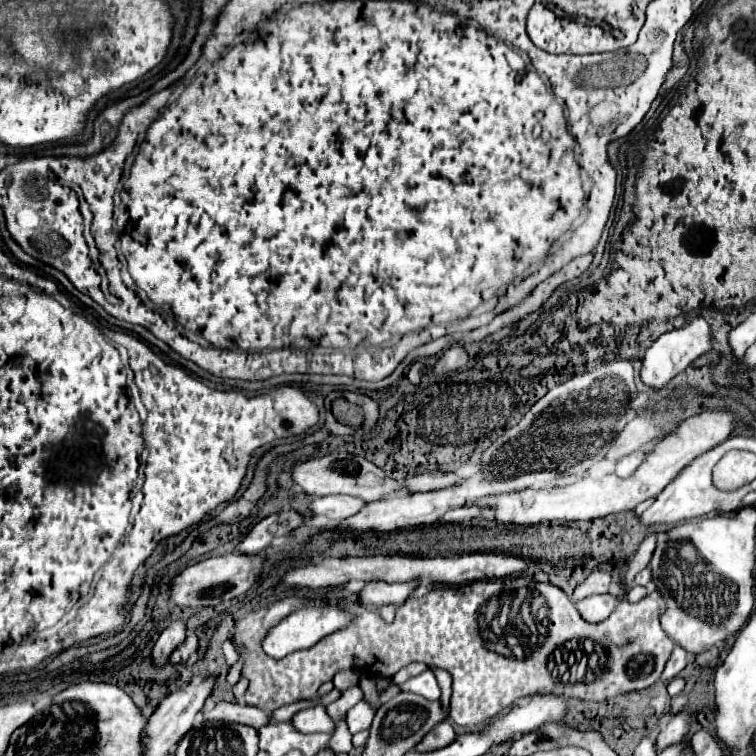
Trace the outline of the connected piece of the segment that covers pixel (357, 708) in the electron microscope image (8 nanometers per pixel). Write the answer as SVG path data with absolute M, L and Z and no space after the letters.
M366 699L358 701L358 703L346 713L346 723L348 723L350 733L354 735L354 733L358 733L358 731L366 731L366 729L370 727L372 719L374 719L374 713L376 713L376 707L374 707L370 701L366 701Z

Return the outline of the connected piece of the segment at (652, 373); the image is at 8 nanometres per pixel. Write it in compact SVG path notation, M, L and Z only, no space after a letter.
M694 317L690 323L682 325L680 329L660 335L652 343L652 347L644 355L644 363L642 363L642 371L640 371L642 381L652 389L662 389L672 377L682 373L694 359L712 351L712 347L714 347L714 333L712 333L710 323L704 317Z

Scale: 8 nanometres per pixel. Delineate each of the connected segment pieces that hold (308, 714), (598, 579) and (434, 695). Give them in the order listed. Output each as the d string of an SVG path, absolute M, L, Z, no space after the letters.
M312 705L308 709L302 709L298 711L294 717L292 717L292 723L298 731L302 733L320 733L320 731L330 731L330 727L334 725L332 723L332 717L326 713L326 705Z
M592 571L592 573L586 577L586 581L580 583L580 585L574 589L572 599L574 599L574 601L580 601L580 599L584 599L584 597L588 597L588 595L594 595L594 593L608 593L610 581L612 581L610 573L606 573L606 571Z
M426 669L424 673L420 673L416 677L410 677L406 683L400 685L400 691L416 693L416 695L422 695L430 701L438 701L438 697L440 697L440 685L430 669Z

